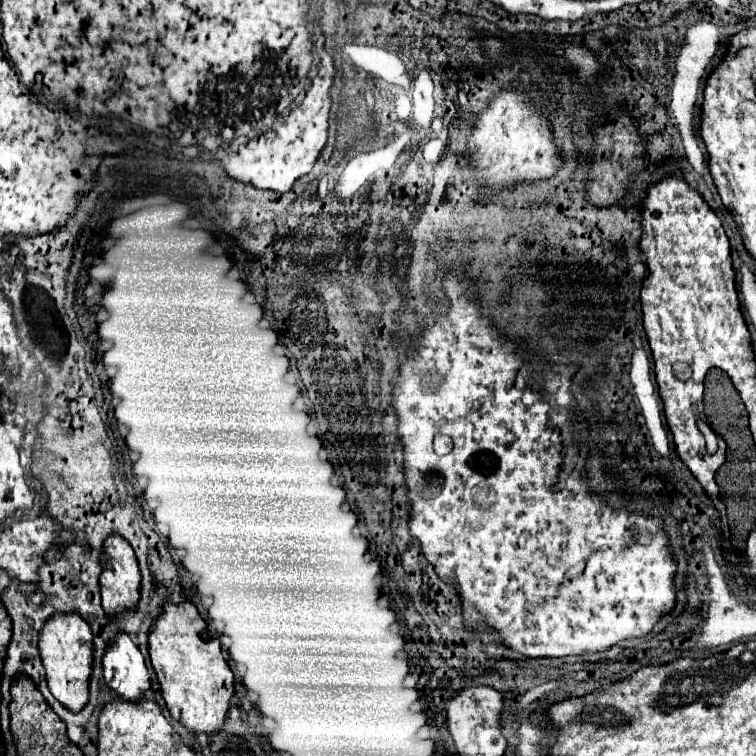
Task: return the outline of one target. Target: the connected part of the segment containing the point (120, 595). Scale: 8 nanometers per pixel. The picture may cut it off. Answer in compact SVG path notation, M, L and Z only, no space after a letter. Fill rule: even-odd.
M110 534L104 544L102 544L102 554L100 554L100 592L102 592L102 606L108 614L118 614L124 610L136 608L138 602L138 592L140 592L140 570L138 562L134 556L132 546L128 540L120 534Z

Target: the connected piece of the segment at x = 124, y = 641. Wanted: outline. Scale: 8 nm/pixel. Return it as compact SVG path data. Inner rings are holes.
M116 632L102 658L106 686L122 700L140 700L150 688L150 674L140 648L126 632Z

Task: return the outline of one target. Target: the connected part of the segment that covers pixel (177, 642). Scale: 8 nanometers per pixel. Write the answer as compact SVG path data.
M182 598L180 604L164 602L162 612L148 632L148 652L172 718L192 732L214 734L226 718L228 702L234 694L234 676L224 660L220 642L206 640L206 628L208 624L188 598Z

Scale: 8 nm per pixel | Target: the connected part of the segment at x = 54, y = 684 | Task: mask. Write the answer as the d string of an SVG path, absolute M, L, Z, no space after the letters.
M78 612L52 614L40 630L38 650L46 668L46 680L52 696L60 704L66 704L68 710L80 710L88 702L86 686L92 666L92 632L88 622Z

